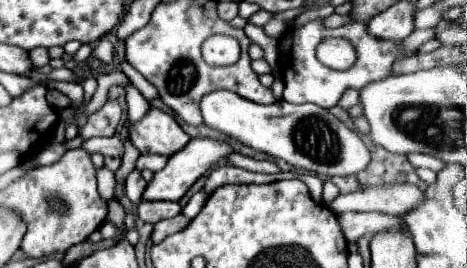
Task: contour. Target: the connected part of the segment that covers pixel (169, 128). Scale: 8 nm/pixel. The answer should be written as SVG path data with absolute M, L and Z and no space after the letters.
M150 108L142 120L130 124L128 138L140 154L154 152L164 156L172 156L190 142L190 136L178 126L174 116L158 108Z

